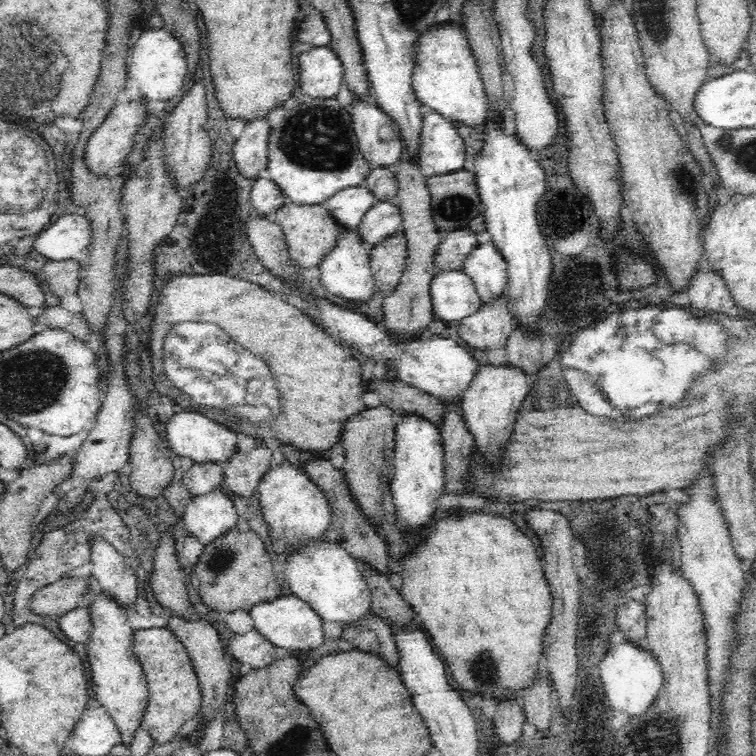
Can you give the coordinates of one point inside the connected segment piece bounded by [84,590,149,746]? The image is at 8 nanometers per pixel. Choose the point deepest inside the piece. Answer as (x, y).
(120, 685)

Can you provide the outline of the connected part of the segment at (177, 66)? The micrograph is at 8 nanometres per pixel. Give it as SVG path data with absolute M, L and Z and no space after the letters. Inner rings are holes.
M165 26L144 27L137 32L136 42L127 58L127 71L127 76L138 83L143 96L166 102L182 90L184 79L189 74L184 45Z

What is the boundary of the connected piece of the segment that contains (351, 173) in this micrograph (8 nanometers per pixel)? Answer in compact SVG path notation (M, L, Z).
M335 97L304 99L298 106L286 108L284 120L270 131L269 142L270 179L291 202L324 203L339 190L364 184L373 170L359 152L349 108L344 108Z

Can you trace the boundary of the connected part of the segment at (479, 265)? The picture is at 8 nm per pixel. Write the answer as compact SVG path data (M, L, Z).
M479 244L464 260L462 270L473 280L482 302L496 300L506 293L508 263L494 244Z

